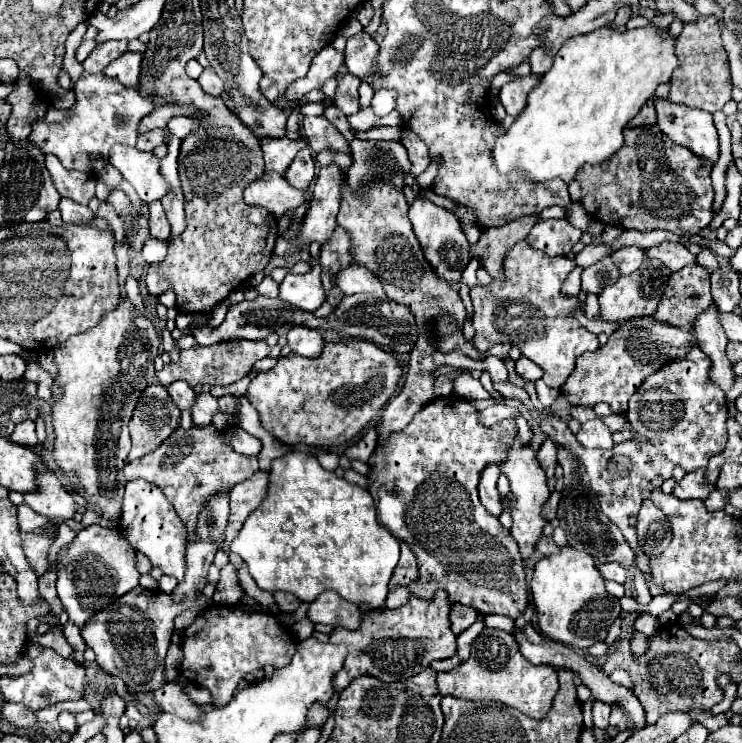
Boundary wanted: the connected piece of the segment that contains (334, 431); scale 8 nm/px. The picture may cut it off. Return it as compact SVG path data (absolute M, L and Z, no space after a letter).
M344 340L344 342L328 342L324 352L316 360L308 360L290 352L282 356L276 368L268 372L260 372L248 386L246 398L258 410L262 426L272 432L280 442L296 446L296 444L310 444L310 446L336 446L350 438L354 438L378 410L396 394L396 388L402 378L402 366L398 360L378 348L368 340Z

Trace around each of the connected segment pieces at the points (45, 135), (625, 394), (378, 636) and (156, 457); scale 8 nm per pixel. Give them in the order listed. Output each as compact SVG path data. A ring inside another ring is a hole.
M82 72L76 82L76 104L70 110L60 110L50 106L42 118L32 126L28 140L36 144L44 154L54 154L64 168L78 170L86 174L100 174L108 162L108 150L114 144L134 146L138 138L138 124L150 114L150 104L154 108L164 106L164 98L144 98L138 88L124 88L114 80L104 78L104 74Z
M654 318L628 320L628 324L620 324L620 328L608 338L608 344L600 346L596 352L586 352L576 360L576 368L572 376L568 376L562 396L572 406L594 408L596 404L606 402L616 414L624 414L630 396L638 390L642 380L662 368L668 360L684 356L692 344L696 344L694 332L668 328L668 324L660 324Z
M436 592L436 596L432 600L420 600L416 596L410 596L410 602L402 608L384 610L384 612L374 610L374 612L366 614L362 626L354 632L344 630L344 628L336 628L332 632L332 636L328 638L328 642L330 644L344 644L348 648L348 654L346 654L344 666L334 674L334 694L340 694L358 676L374 676L374 678L390 684L390 682L398 682L398 680L404 680L408 676L422 672L424 668L428 668L428 664L432 660L450 658L456 652L456 636L450 630L448 612L450 612L450 604L448 604L448 600L444 600L444 592Z
M212 424L208 426L190 426L188 430L176 428L154 452L148 452L140 460L128 462L124 474L128 480L144 478L150 484L158 486L164 496L172 502L178 516L186 524L188 542L194 542L196 522L200 510L218 494L226 494L242 480L250 478L258 470L258 460L240 456L232 446L224 444L222 432L218 432Z

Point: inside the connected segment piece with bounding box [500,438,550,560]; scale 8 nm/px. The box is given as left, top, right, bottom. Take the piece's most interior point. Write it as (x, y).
(527, 480)

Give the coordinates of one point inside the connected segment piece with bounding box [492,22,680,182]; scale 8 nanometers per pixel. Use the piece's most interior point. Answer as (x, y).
(598, 82)

